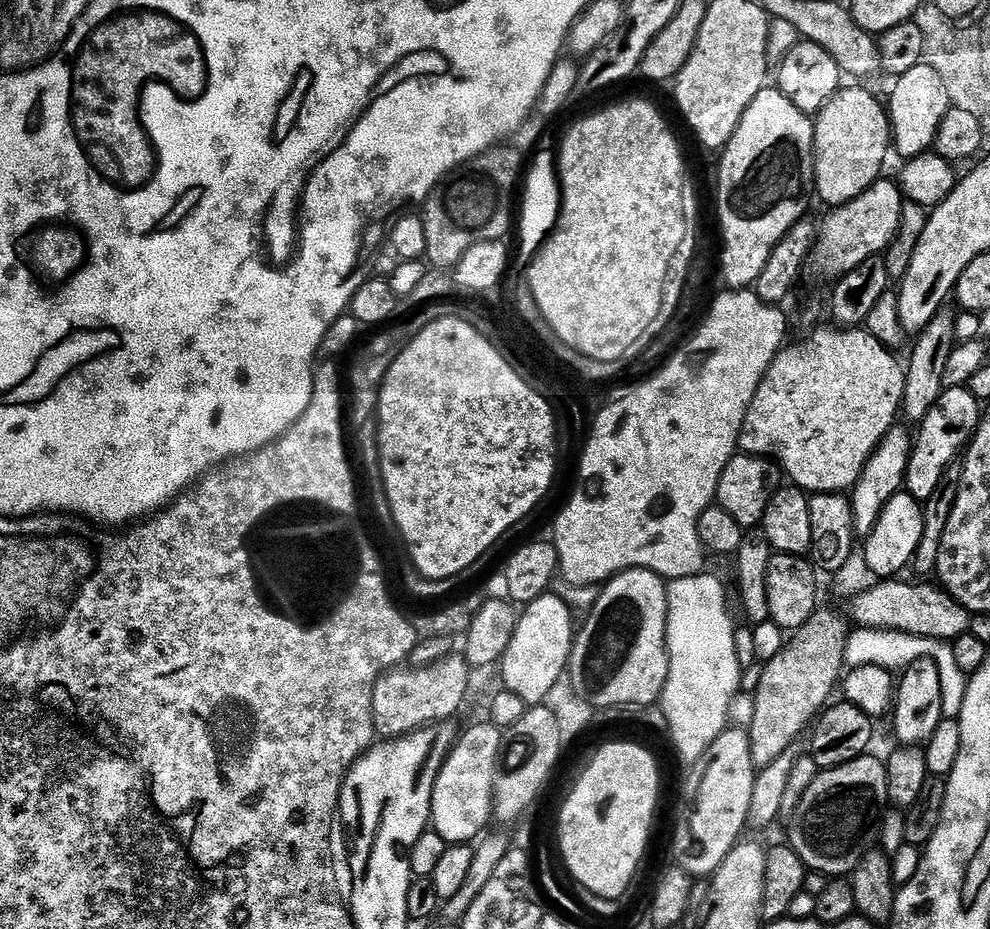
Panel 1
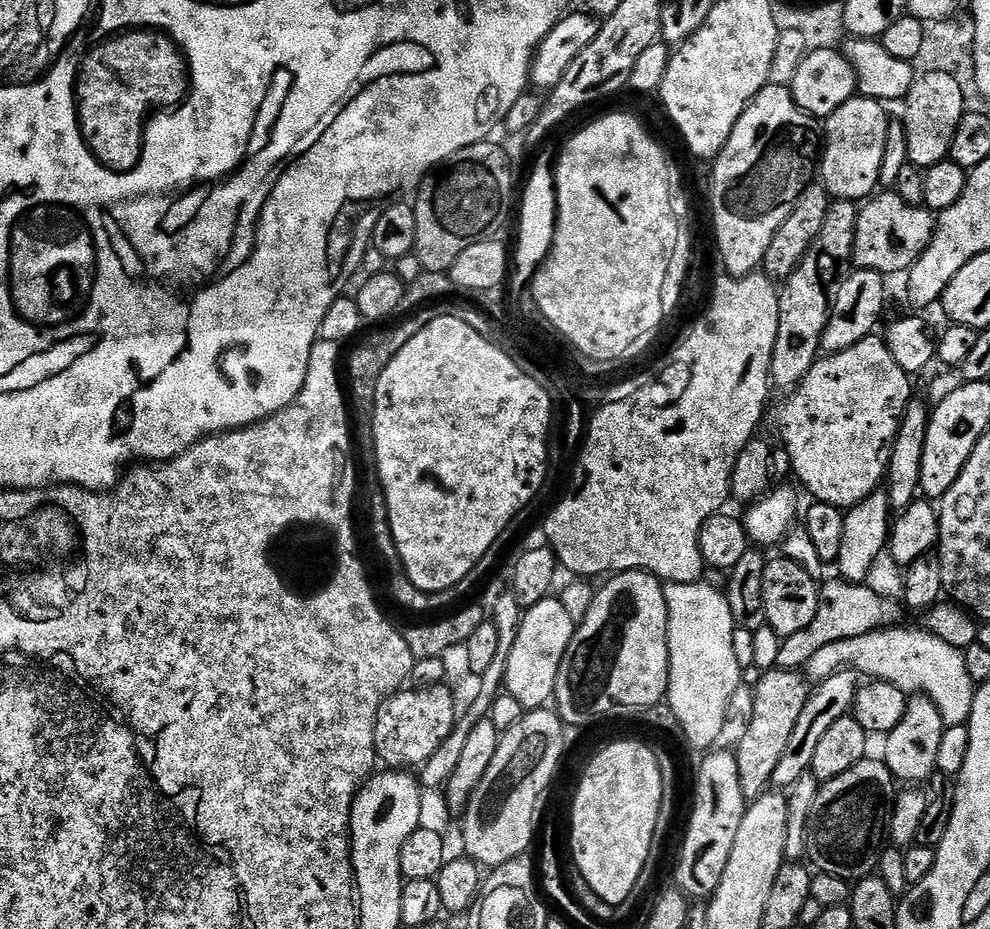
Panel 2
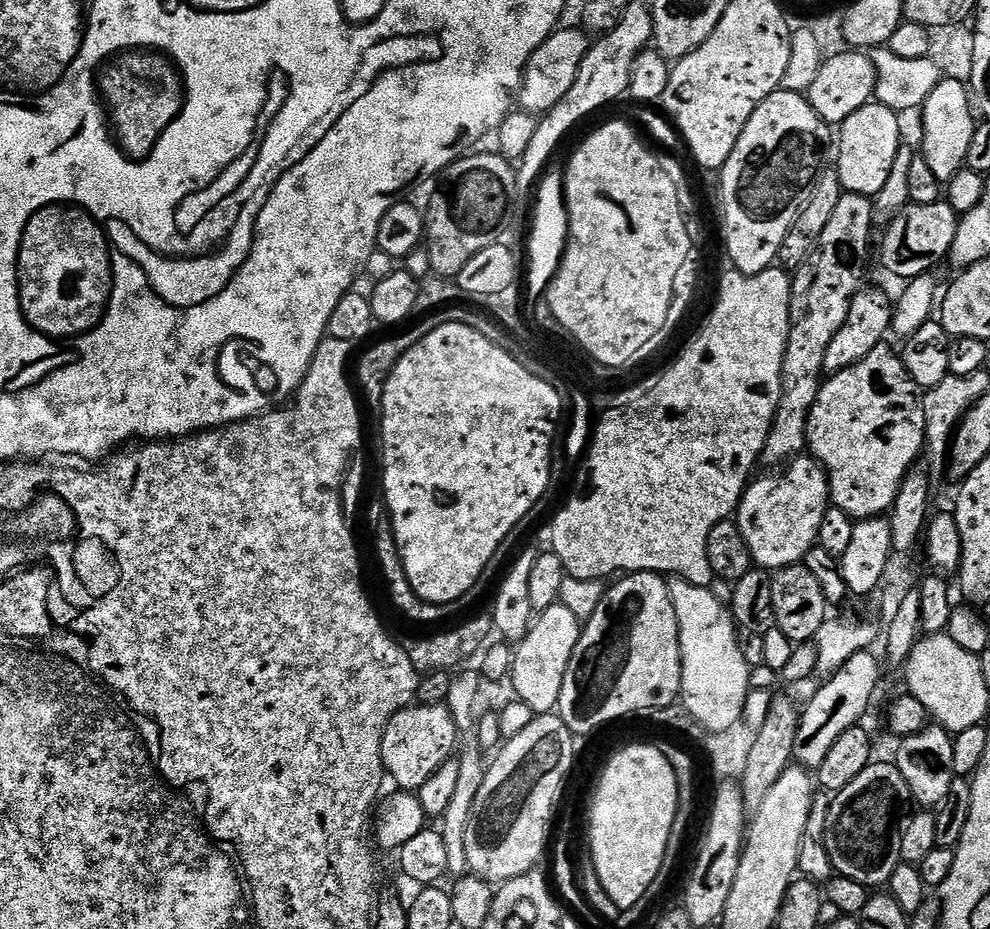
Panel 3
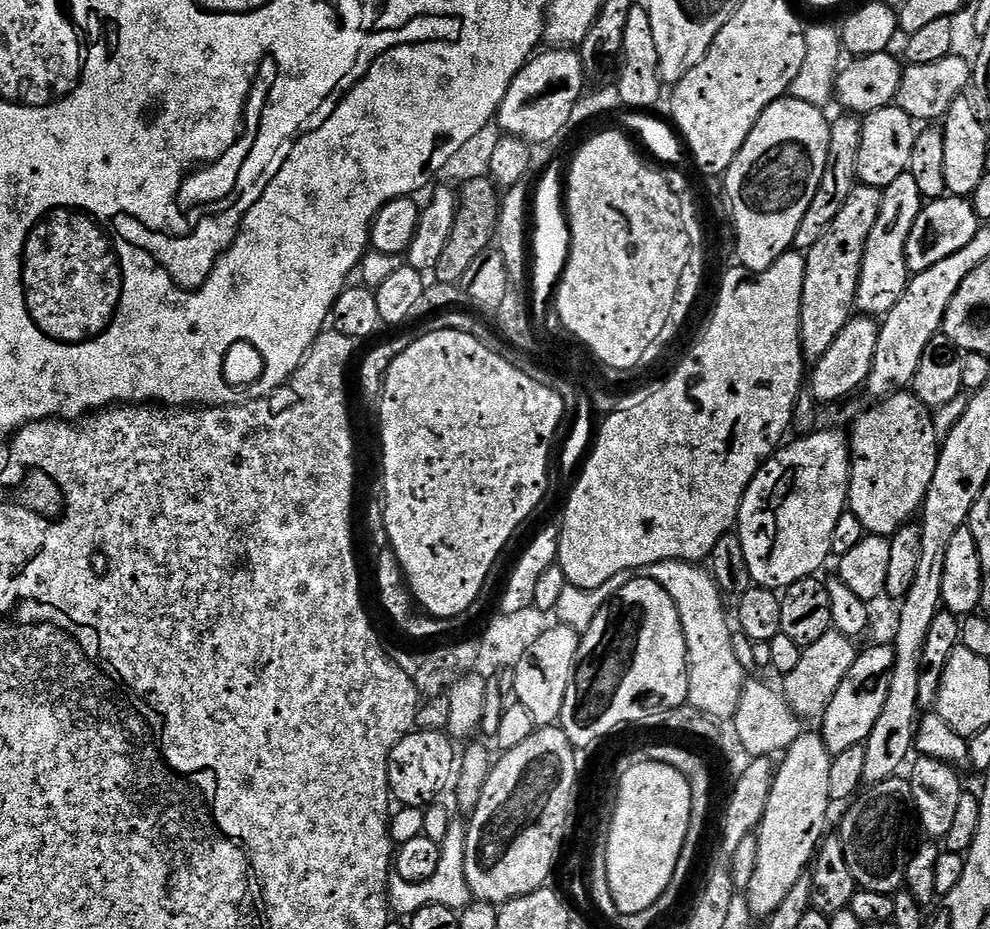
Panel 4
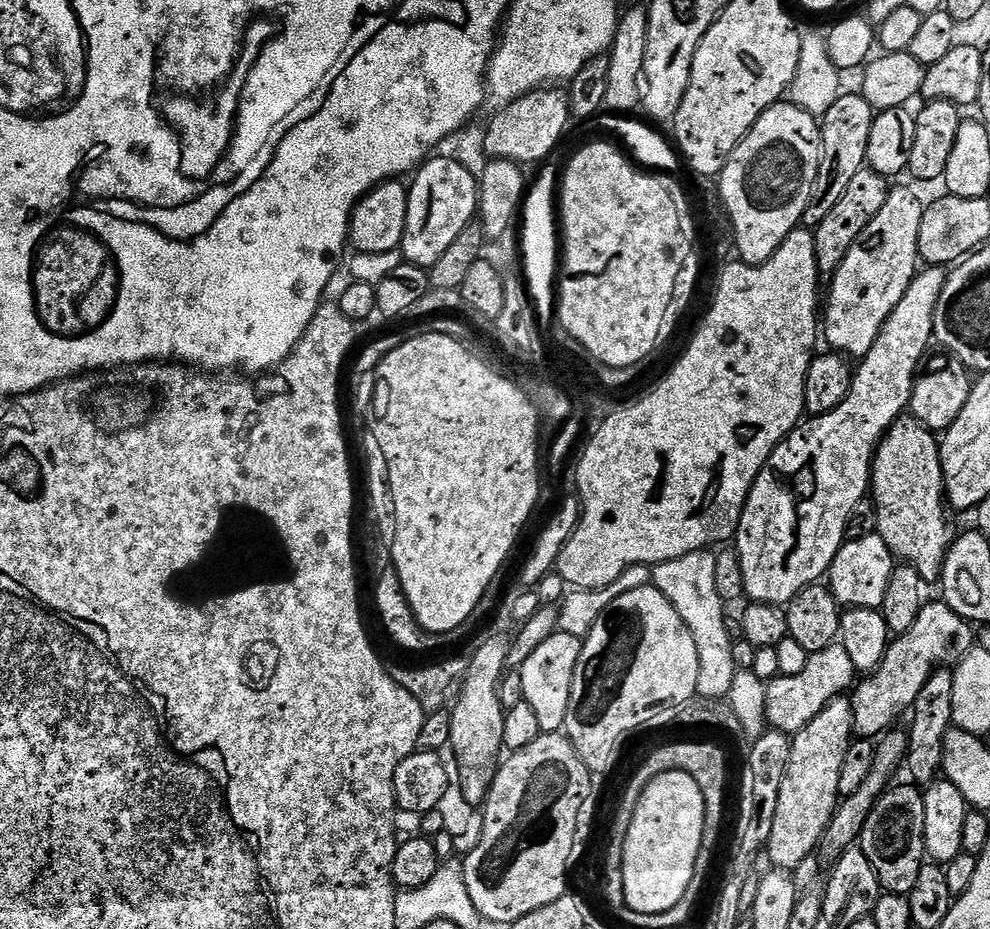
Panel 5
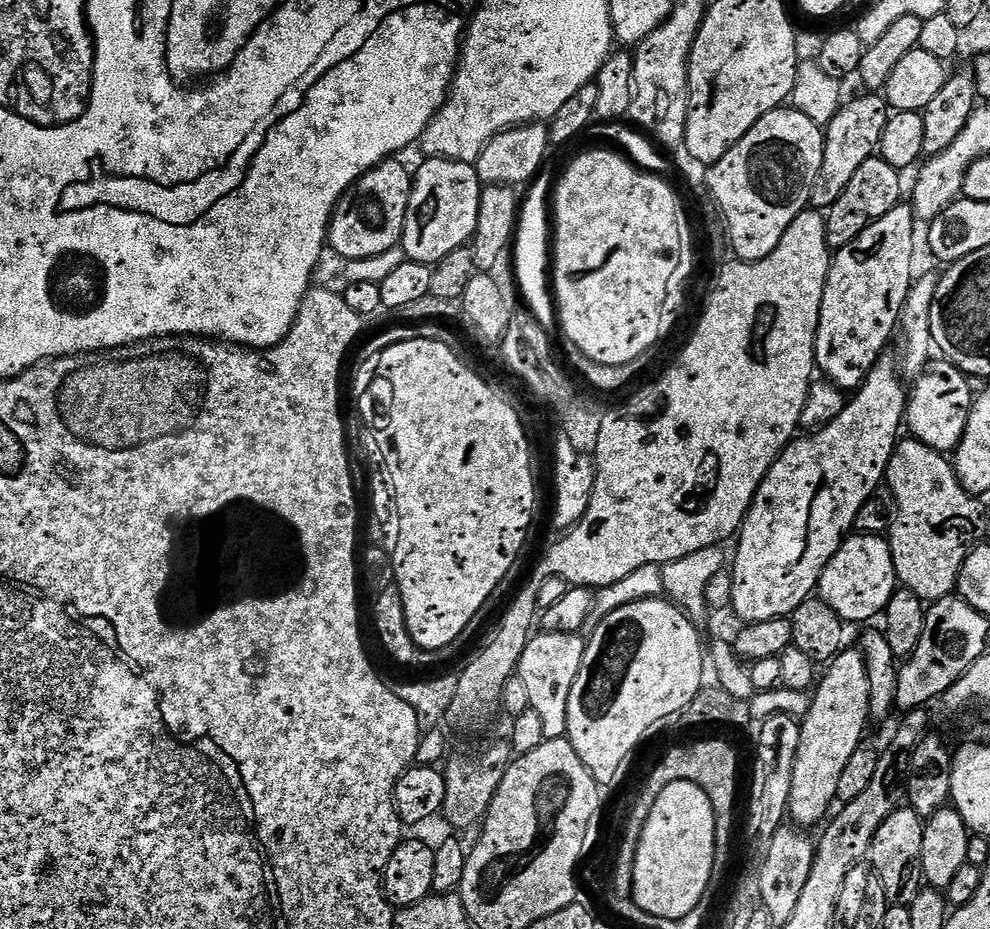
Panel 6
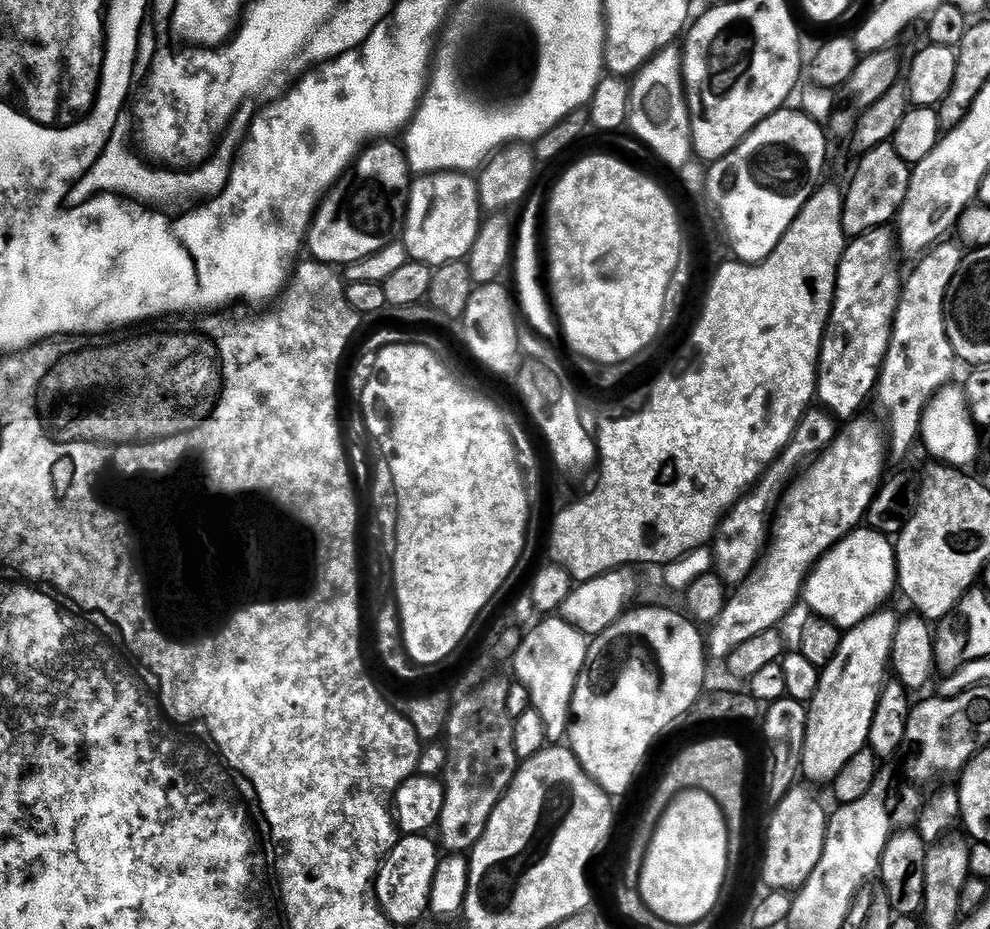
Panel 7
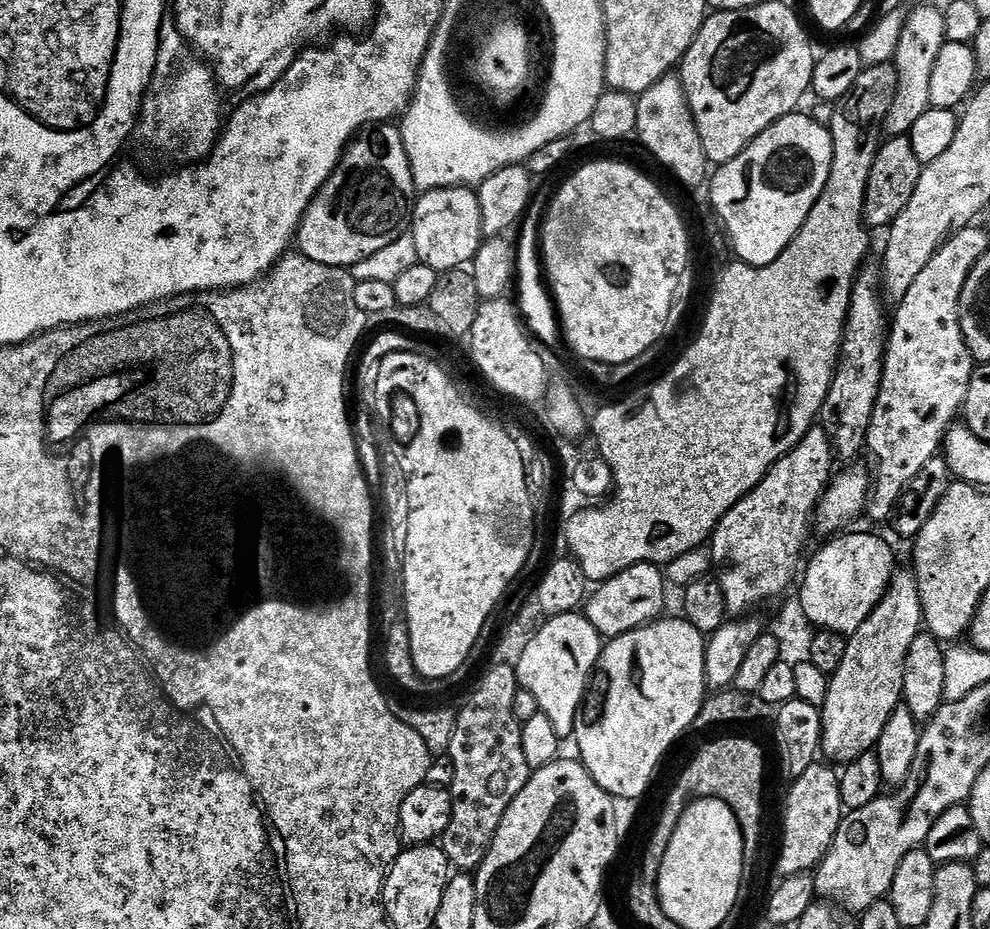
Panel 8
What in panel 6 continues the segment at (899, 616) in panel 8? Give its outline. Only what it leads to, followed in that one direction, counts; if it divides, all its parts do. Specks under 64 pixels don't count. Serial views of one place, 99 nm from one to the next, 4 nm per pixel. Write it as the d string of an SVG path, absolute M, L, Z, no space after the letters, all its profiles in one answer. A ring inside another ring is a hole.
M844 650L827 665L826 670L828 673L819 677L811 693L808 713L800 720L798 754L794 758L794 782L790 786L788 799L791 823L804 830L814 827L820 819L823 821L829 815L828 807L837 803L836 791L842 766L850 762L854 750L858 750L865 739L864 727L870 724L870 678L866 678L863 652Z

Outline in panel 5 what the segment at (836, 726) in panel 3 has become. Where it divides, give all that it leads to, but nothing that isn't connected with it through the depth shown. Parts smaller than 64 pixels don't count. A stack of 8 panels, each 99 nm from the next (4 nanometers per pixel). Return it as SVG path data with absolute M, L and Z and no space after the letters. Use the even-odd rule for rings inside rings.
M943 602L925 603L918 614L918 622L906 630L906 634L895 637L889 643L886 654L878 670L855 685L856 693L850 696L852 702L852 726L855 735L860 738L880 738L895 725L899 716L907 717L931 678L941 666L951 665L974 646L974 628L950 606Z

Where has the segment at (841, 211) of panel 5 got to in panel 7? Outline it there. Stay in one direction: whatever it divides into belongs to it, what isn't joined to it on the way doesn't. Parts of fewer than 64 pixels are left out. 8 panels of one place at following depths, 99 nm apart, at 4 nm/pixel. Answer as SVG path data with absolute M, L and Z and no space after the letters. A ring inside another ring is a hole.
M890 142L874 146L874 150L863 153L859 159L860 165L844 192L842 230L848 238L865 236L875 228L891 225L899 217L900 208L906 202L912 177L912 168L902 162L902 158L898 158L898 152Z

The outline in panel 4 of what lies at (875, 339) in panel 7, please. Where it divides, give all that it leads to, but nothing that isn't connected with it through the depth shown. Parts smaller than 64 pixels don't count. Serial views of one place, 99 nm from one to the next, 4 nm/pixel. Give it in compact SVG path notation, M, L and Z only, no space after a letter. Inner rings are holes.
M912 172L898 174L898 178L894 178L894 182L890 182L890 186L886 186L882 191L882 210L878 210L878 222L874 222L874 230L870 230L870 238L866 242L856 290L855 311L869 318L887 316L888 311L896 305L898 298L906 290L910 279L904 257L906 238L910 238L910 230L922 207L922 197L914 183Z

